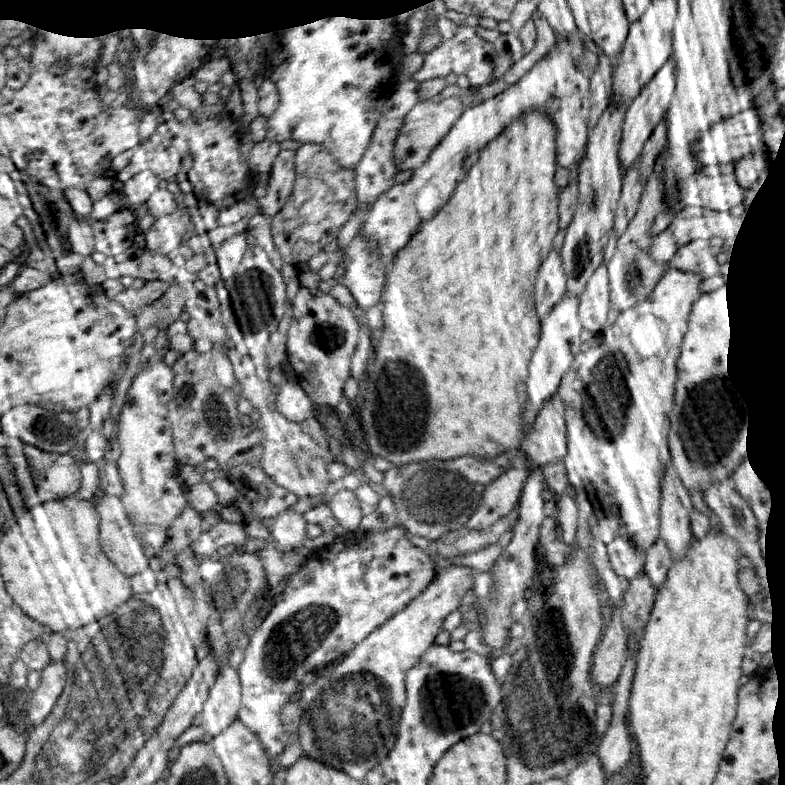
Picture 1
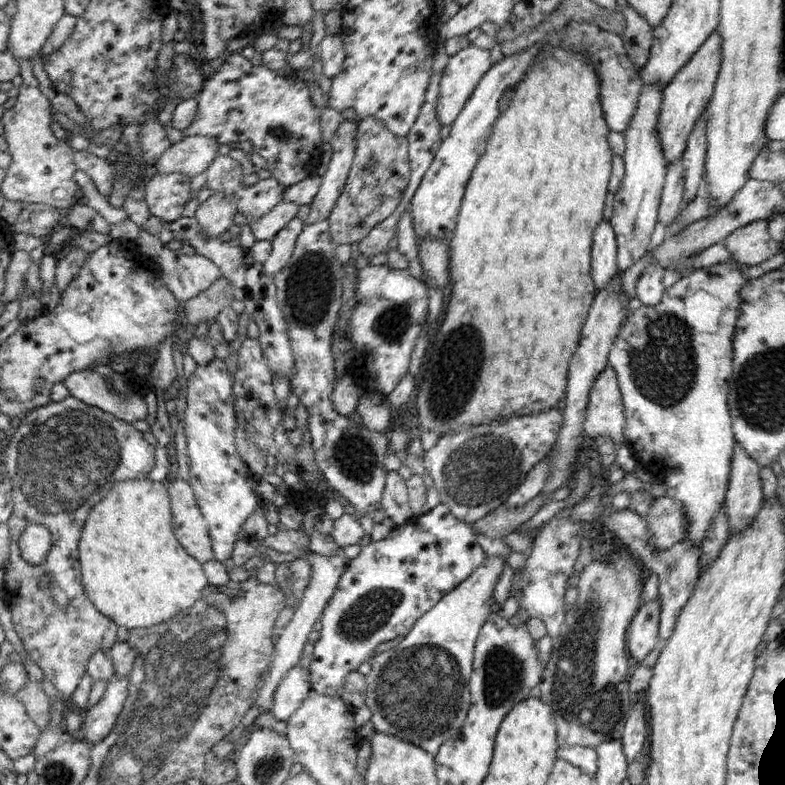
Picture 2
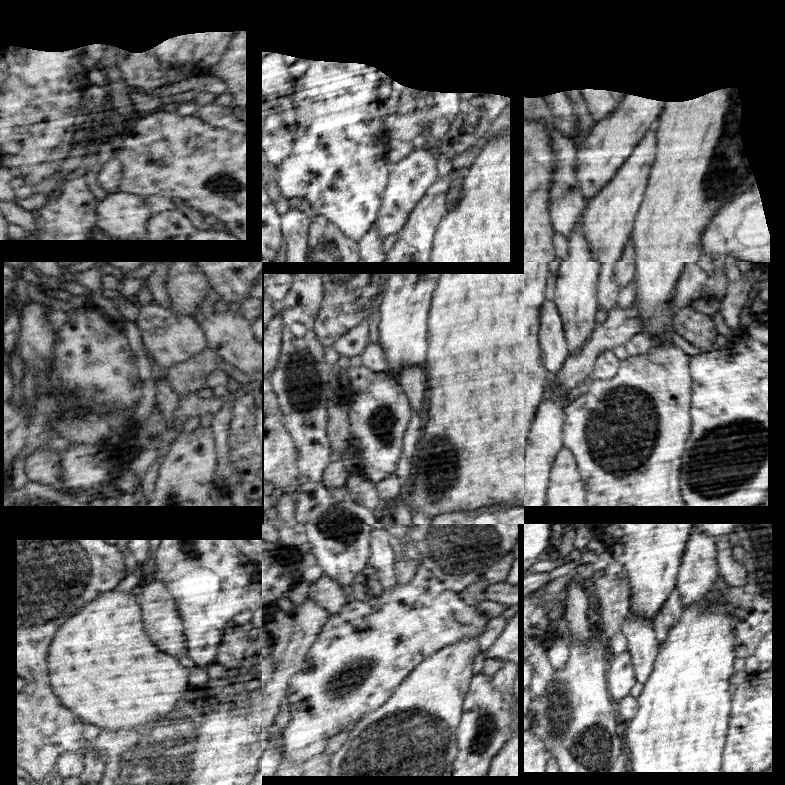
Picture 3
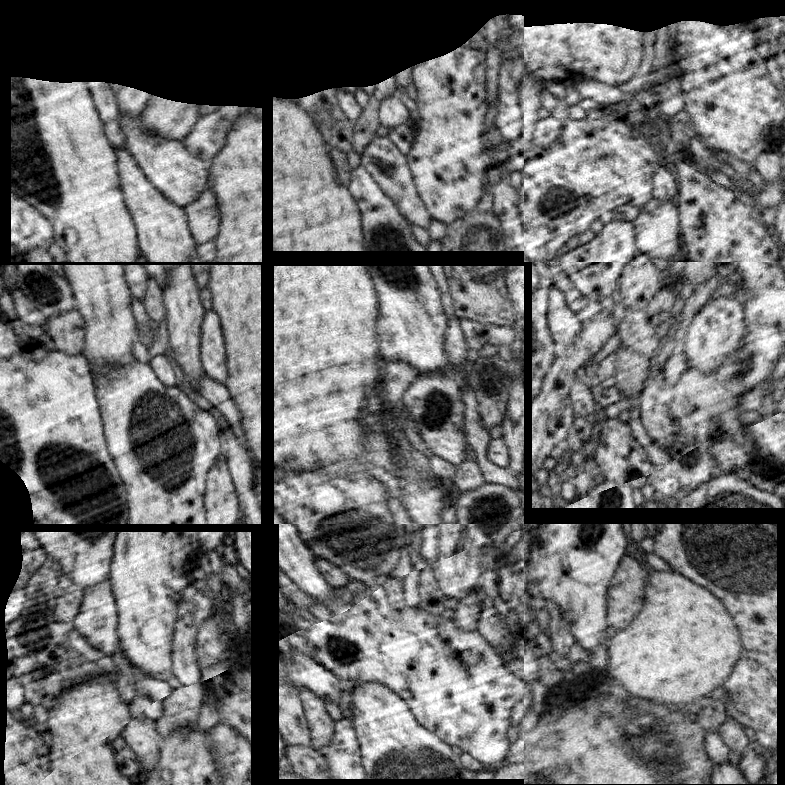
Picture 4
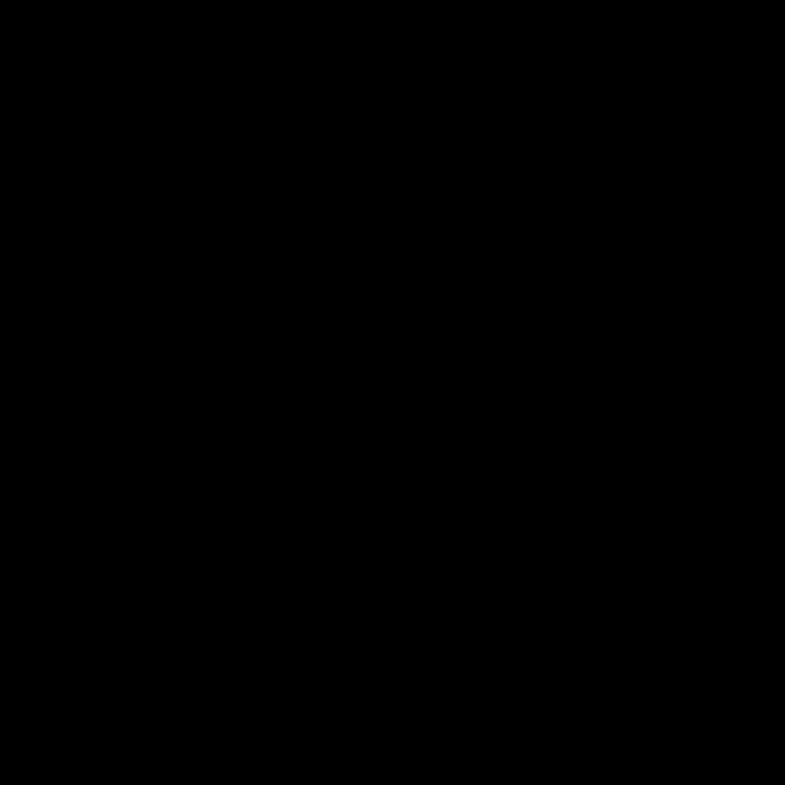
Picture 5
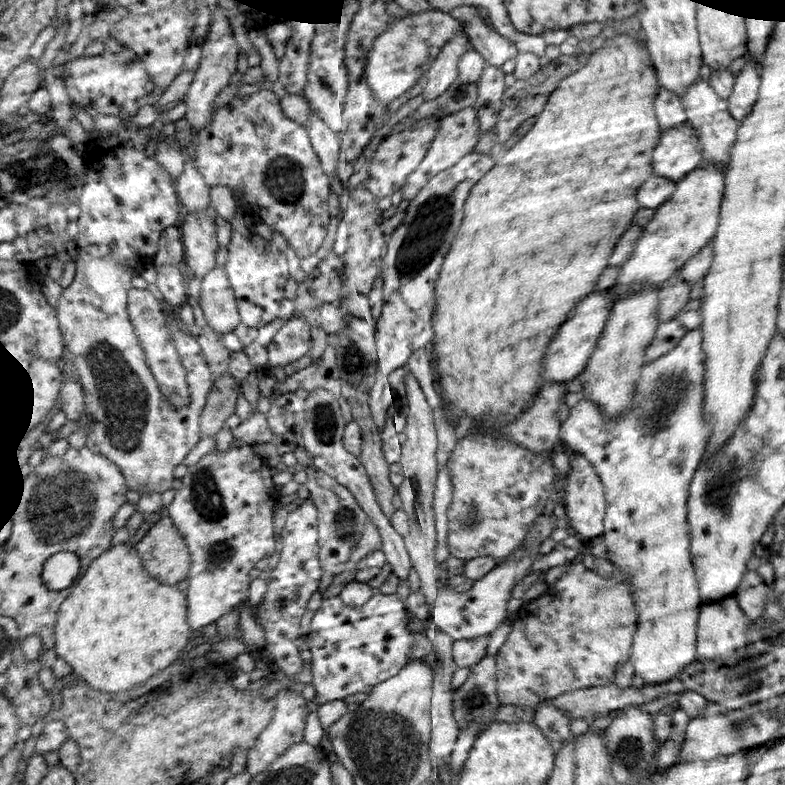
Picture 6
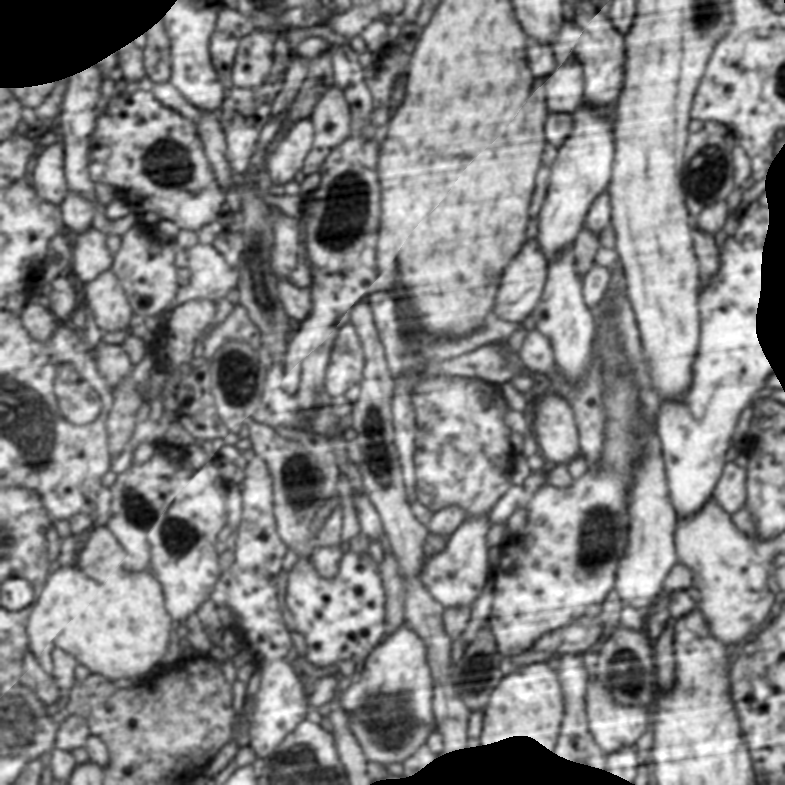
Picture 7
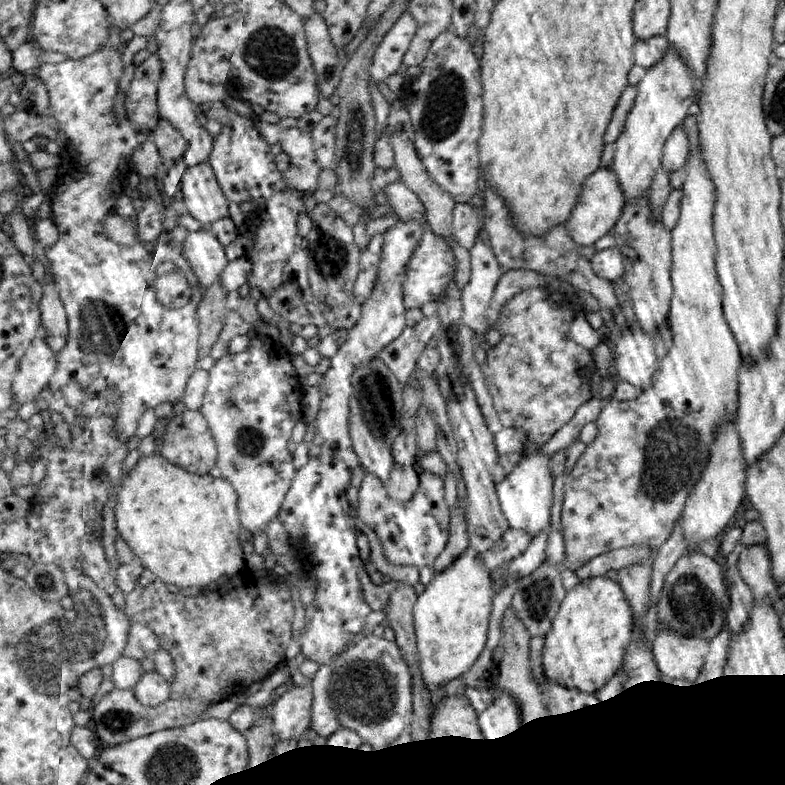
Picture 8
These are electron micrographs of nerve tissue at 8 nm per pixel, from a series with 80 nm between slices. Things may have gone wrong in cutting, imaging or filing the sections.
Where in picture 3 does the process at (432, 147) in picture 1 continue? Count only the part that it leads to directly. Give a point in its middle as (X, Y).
(410, 182)

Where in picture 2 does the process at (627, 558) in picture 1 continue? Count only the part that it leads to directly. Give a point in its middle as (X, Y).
(665, 519)

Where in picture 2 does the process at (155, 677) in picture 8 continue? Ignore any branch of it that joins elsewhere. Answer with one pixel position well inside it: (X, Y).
(99, 722)

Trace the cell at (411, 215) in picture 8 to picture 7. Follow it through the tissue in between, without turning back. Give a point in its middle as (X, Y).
(297, 301)

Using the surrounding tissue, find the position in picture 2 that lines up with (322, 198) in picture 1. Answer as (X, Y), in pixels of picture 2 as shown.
(387, 168)

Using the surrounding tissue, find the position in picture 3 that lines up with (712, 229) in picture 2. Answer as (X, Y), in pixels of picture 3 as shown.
(657, 310)

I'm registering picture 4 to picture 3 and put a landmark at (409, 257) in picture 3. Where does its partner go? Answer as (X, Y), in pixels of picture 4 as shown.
(387, 239)

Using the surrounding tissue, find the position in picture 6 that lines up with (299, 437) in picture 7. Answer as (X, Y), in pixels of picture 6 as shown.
(353, 490)

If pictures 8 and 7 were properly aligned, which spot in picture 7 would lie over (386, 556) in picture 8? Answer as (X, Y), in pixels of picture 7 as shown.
(319, 646)

